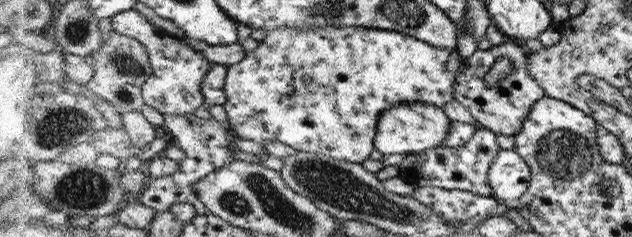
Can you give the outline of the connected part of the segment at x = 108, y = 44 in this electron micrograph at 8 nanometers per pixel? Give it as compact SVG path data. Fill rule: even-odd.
M112 30L106 36L105 45L92 54L91 59L97 68L97 73L86 85L88 91L111 102L121 114L142 111L147 105L143 90L154 74L149 48L141 40Z

